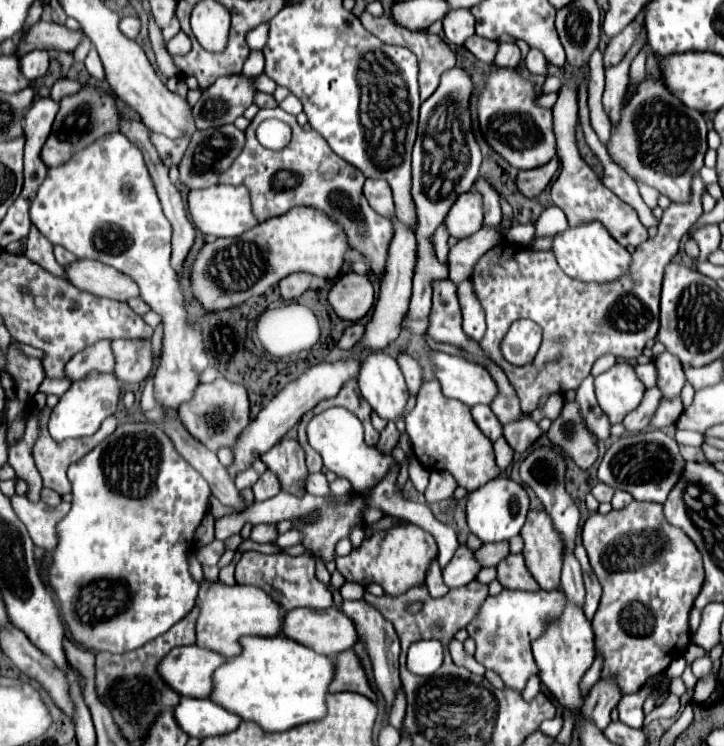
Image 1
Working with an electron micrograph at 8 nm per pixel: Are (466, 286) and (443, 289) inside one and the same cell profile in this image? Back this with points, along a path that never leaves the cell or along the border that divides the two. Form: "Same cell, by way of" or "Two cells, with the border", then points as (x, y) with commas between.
Two cells, with the border (457, 285), (457, 297), (460, 303), (463, 318), (462, 328), (464, 334), (466, 334), (468, 338), (471, 338), (472, 340), (479, 342)

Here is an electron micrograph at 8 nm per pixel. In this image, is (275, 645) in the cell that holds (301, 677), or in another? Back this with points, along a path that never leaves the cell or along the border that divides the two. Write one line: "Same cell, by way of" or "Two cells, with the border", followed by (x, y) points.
Same cell, by way of (283, 665)

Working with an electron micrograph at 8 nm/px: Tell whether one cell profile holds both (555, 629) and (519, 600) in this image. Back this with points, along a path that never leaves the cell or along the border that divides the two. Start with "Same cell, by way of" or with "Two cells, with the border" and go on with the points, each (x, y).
Two cells, with the border (536, 664), (531, 649), (532, 640), (535, 640), (544, 633), (545, 625), (549, 619), (561, 615), (561, 611), (565, 606), (566, 596)

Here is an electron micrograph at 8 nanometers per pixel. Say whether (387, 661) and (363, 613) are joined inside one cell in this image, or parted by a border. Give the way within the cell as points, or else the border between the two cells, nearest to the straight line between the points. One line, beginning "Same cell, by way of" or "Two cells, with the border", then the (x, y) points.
Same cell, by way of (363, 623)

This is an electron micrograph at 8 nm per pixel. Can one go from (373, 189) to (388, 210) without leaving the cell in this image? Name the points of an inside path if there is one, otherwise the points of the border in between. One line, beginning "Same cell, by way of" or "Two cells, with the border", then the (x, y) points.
Same cell, by way of (387, 195)

